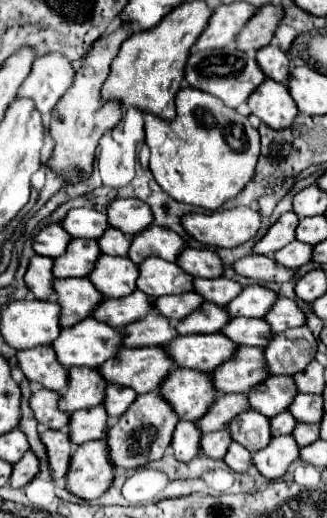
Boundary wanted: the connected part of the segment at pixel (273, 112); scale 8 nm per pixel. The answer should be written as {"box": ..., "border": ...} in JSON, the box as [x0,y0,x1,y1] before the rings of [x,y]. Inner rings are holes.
{"box":[247,79,297,129],"border":[[[265,79],[247,99],[247,105],[253,115],[257,115],[271,129],[291,127],[297,111],[295,101],[291,99],[287,87],[273,79]]]}

